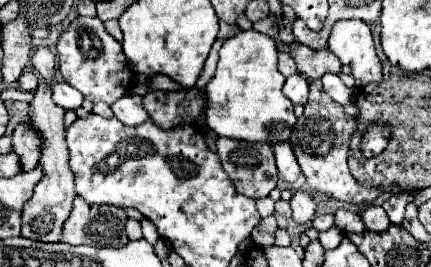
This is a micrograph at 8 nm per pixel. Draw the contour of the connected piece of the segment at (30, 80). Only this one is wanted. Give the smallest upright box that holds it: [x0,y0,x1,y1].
[17,70,39,92]

